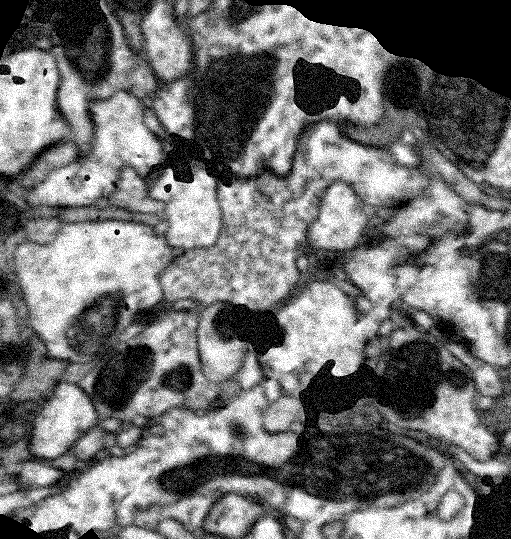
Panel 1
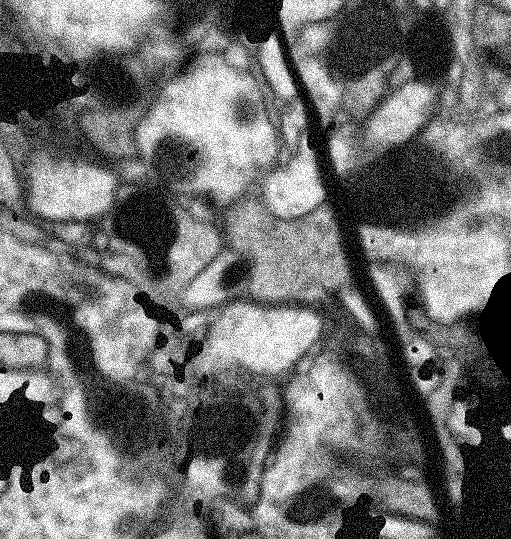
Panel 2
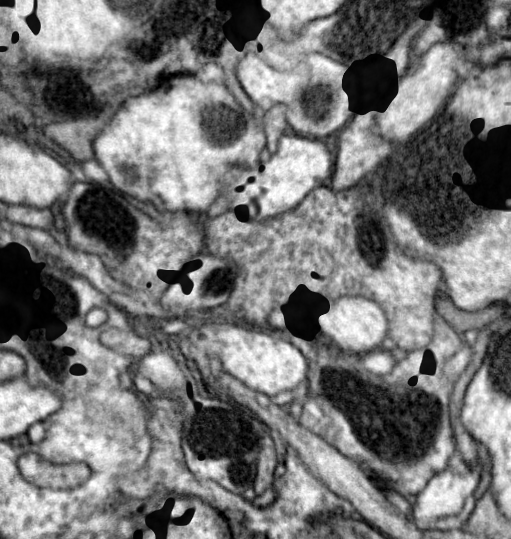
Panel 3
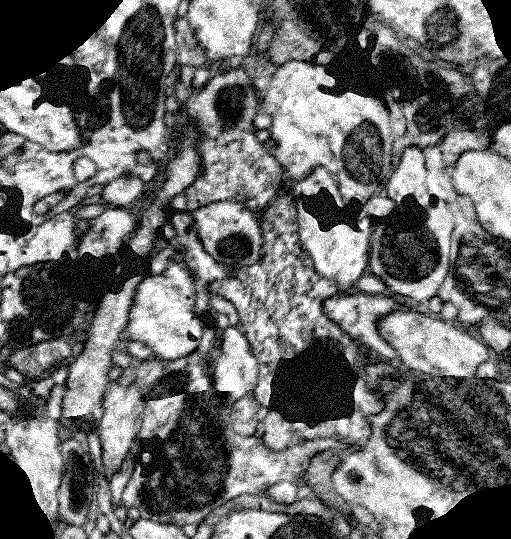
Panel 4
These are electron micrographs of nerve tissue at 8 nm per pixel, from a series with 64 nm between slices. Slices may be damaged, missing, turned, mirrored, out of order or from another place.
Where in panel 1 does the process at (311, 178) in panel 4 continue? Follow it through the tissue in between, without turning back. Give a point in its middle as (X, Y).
(197, 219)

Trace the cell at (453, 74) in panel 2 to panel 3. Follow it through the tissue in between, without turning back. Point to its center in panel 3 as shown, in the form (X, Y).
(499, 16)

